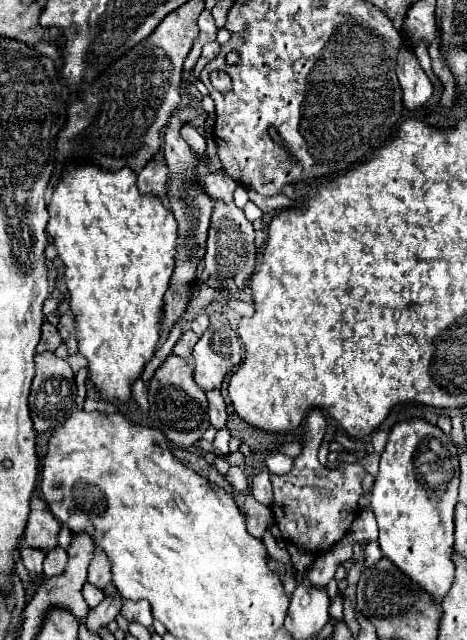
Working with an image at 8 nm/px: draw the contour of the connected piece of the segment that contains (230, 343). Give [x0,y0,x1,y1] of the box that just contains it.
[194,321,242,389]

